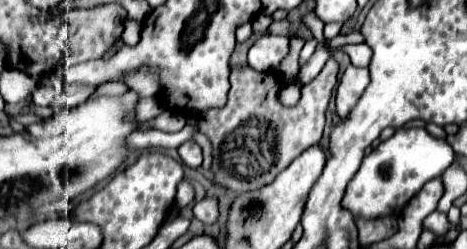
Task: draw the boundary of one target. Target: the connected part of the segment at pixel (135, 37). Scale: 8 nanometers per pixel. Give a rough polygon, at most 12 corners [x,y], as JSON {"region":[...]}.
{"region":[[127,18],[121,40],[135,46],[141,40],[141,22]]}

